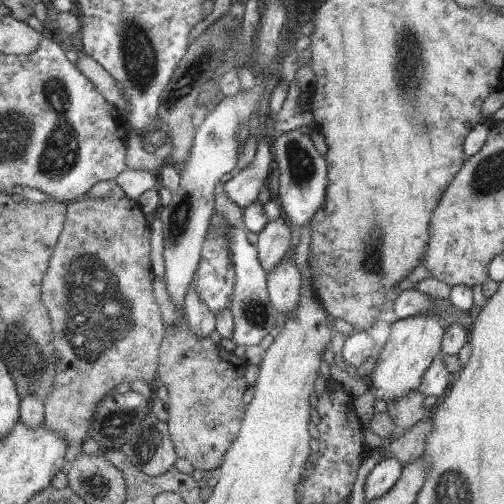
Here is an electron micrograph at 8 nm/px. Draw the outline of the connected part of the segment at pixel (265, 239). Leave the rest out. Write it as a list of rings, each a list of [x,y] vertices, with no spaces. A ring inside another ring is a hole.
[[[283,215],[269,221],[264,230],[260,231],[256,248],[260,266],[265,274],[270,274],[287,254],[291,239],[291,226]]]

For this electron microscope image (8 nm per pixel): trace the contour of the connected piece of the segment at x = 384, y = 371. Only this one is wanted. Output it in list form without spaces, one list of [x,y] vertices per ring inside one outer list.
[[[430,293],[429,297],[436,304],[434,308],[440,306],[444,312],[432,316],[413,316],[391,324],[389,338],[380,350],[380,356],[367,381],[367,391],[372,392],[376,400],[400,400],[402,396],[408,396],[408,392],[416,391],[422,384],[422,376],[432,364],[432,360],[442,353],[442,336],[448,330],[448,326],[454,323],[454,318],[457,318],[457,310],[449,300],[440,300],[434,297],[433,293]]]

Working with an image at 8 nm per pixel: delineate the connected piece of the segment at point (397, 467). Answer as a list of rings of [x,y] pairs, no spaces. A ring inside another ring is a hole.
[[[387,458],[379,461],[365,480],[364,493],[366,503],[378,500],[391,488],[394,488],[398,478],[400,478],[402,469],[402,464],[396,462],[396,458]]]

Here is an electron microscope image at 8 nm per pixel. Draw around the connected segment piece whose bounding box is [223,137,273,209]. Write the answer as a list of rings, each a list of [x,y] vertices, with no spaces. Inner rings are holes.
[[[267,137],[262,138],[251,164],[235,172],[233,177],[223,184],[228,199],[236,206],[244,209],[258,201],[260,190],[268,183],[272,172],[272,155],[271,141]]]

